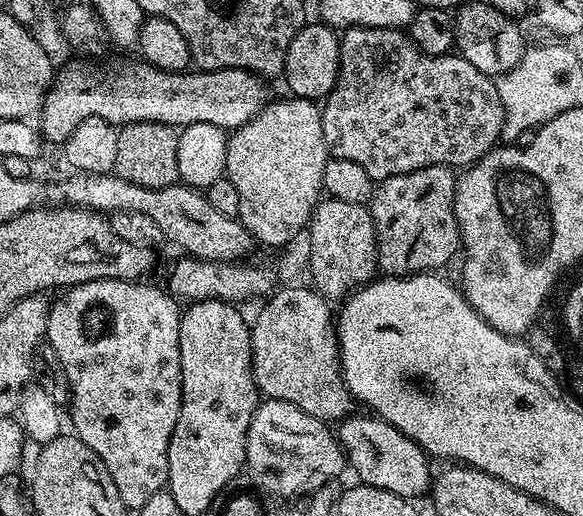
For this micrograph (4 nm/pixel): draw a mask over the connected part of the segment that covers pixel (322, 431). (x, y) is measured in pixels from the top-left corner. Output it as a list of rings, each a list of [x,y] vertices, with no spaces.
[[[273,397],[261,400],[246,435],[247,472],[252,472],[253,479],[266,492],[277,493],[280,499],[335,482],[335,477],[346,469],[346,458],[339,436],[328,429],[331,428],[325,422],[314,415],[306,415],[306,411],[294,407],[294,403]]]

